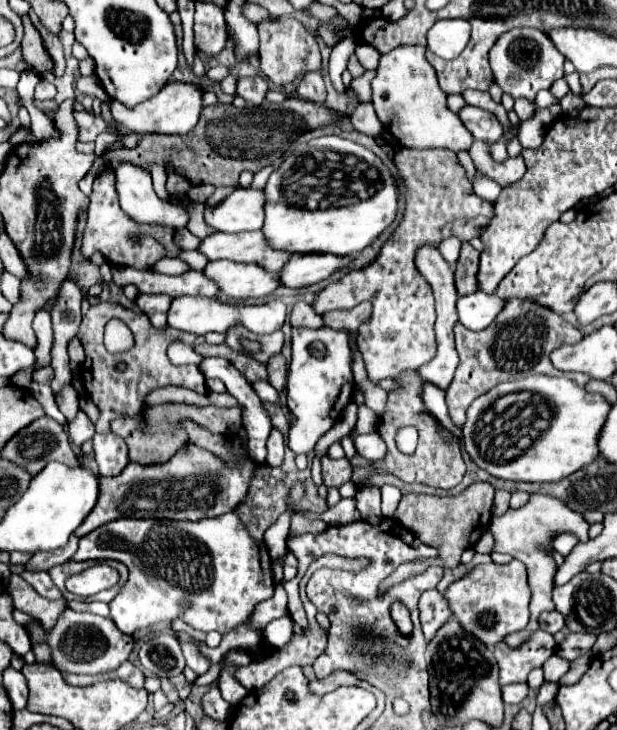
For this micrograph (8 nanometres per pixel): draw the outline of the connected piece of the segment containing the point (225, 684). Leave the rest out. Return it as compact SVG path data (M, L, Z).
M233 667L225 669L219 677L219 687L221 687L221 693L223 693L225 701L229 701L231 705L239 705L241 699L247 695L247 689L241 683L237 683L233 673L235 673Z

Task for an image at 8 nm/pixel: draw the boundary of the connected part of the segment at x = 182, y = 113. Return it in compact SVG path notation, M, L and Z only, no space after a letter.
M169 81L157 95L153 95L151 99L143 101L141 105L127 109L125 105L121 105L119 101L109 99L109 111L113 115L113 119L121 121L125 127L139 131L139 133L167 133L167 135L185 135L189 133L199 119L201 107L203 107L203 89L197 83L183 83L183 81Z

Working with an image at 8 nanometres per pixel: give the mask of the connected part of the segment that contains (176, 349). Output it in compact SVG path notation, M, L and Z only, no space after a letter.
M173 342L167 349L167 355L174 365L193 364L198 366L203 357L195 354L194 349L183 342Z

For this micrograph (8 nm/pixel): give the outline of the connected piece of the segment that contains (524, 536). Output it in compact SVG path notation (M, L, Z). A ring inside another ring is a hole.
M531 493L529 495L529 501L527 505L519 507L519 509L511 509L507 511L505 515L501 517L493 517L491 519L491 535L495 539L495 545L493 545L493 551L499 551L499 553L509 553L511 557L519 559L525 563L527 571L529 571L529 585L531 585L531 619L529 619L529 625L521 631L515 631L511 635L505 637L505 643L509 643L511 647L517 647L521 641L525 641L525 637L529 637L529 633L537 631L539 629L539 623L537 623L537 617L543 613L543 611L553 611L555 609L552 600L553 591L553 573L555 573L555 563L553 559L541 551L541 545L549 545L549 541L559 533L559 531L571 531L571 533L577 533L577 537L581 541L589 541L589 523L583 519L581 513L569 509L565 505L565 501L559 501L557 497L551 497L551 495L543 495L543 493Z

